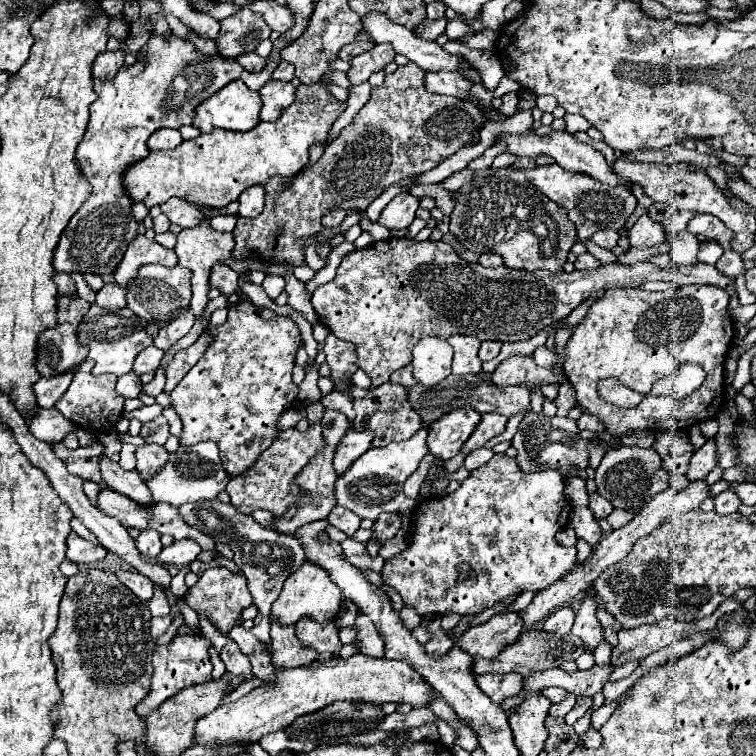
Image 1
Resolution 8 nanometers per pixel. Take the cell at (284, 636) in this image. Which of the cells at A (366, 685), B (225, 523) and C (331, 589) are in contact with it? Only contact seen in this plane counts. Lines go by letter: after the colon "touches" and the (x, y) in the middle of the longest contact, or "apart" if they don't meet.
A: touches (294, 666)
B: touches (269, 630)
C: touches (280, 620)

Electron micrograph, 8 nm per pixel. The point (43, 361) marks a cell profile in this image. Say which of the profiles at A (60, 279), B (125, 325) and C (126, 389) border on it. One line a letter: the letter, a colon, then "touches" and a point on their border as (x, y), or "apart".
A: touches (67, 294)
B: touches (77, 332)
C: apart

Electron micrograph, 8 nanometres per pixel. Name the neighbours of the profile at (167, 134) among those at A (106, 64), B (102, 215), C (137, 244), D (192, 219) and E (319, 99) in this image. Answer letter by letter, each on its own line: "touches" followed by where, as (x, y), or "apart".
A: apart
B: touches (158, 130)
C: apart
D: apart
E: touches (167, 149)

